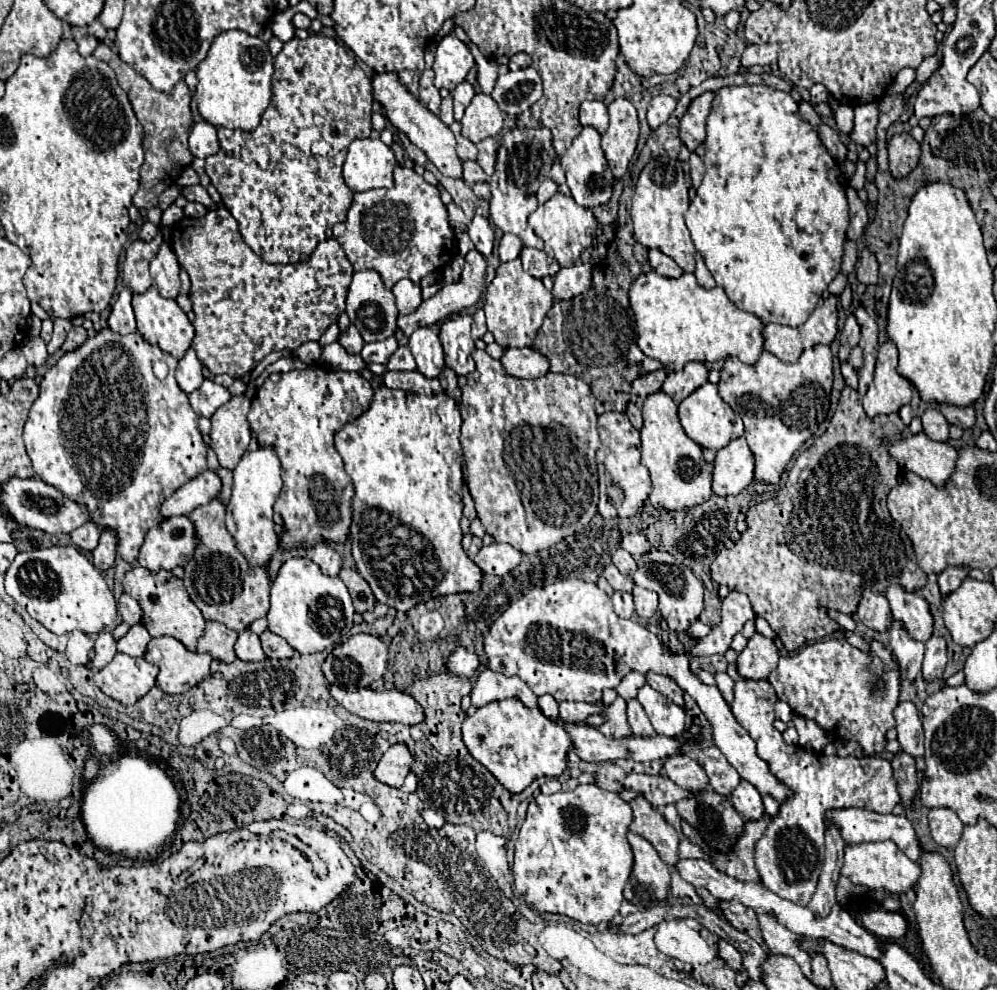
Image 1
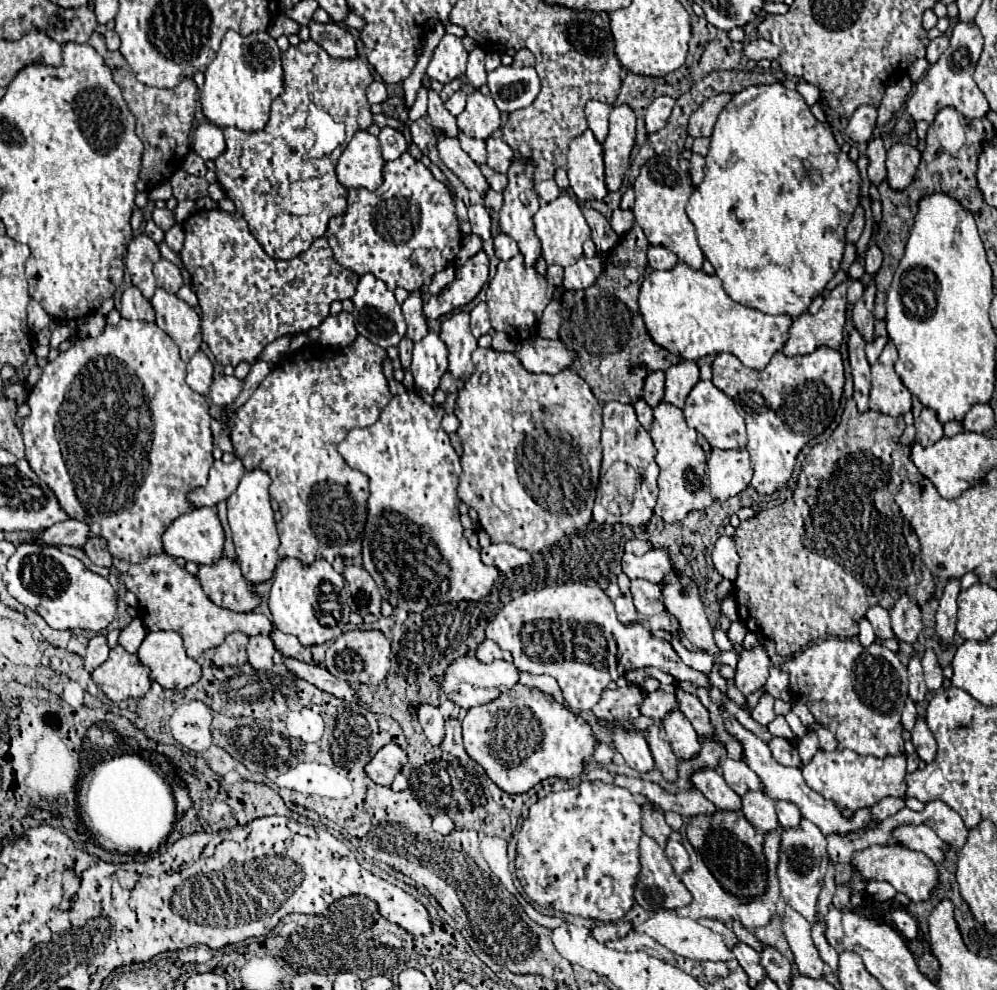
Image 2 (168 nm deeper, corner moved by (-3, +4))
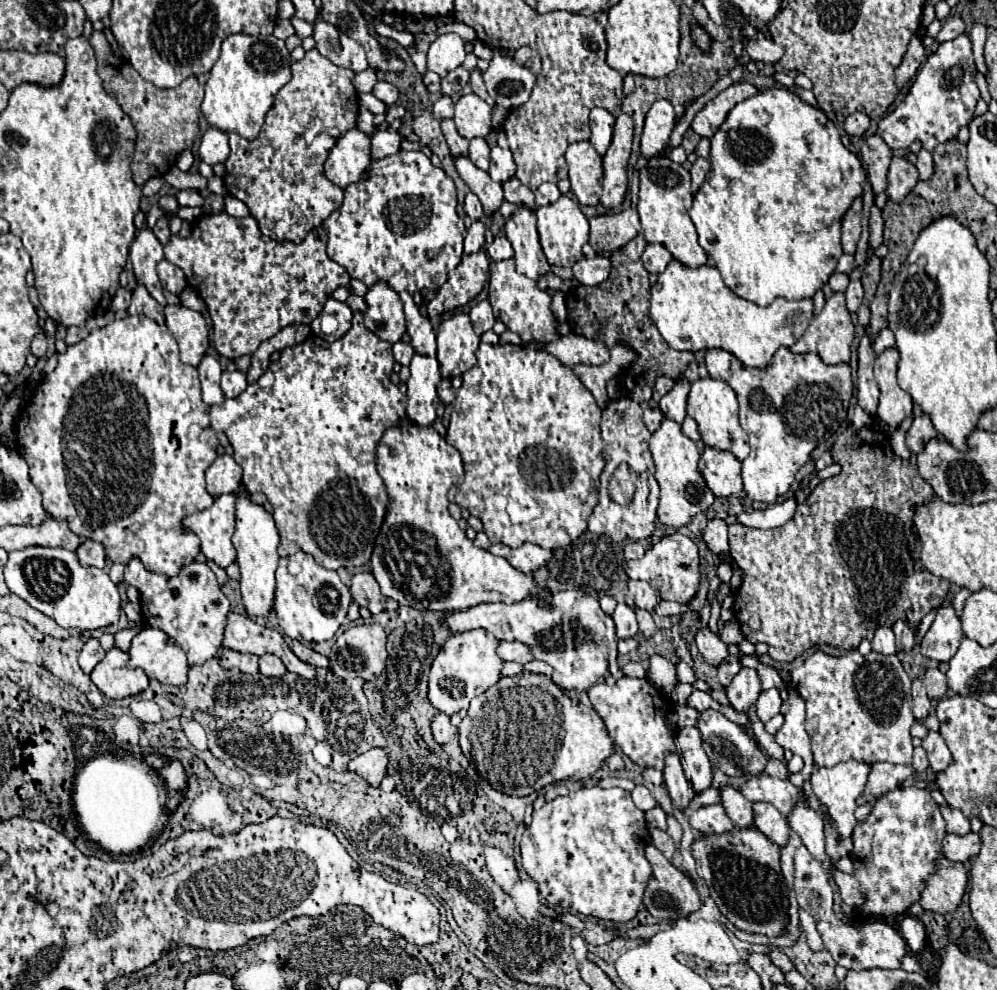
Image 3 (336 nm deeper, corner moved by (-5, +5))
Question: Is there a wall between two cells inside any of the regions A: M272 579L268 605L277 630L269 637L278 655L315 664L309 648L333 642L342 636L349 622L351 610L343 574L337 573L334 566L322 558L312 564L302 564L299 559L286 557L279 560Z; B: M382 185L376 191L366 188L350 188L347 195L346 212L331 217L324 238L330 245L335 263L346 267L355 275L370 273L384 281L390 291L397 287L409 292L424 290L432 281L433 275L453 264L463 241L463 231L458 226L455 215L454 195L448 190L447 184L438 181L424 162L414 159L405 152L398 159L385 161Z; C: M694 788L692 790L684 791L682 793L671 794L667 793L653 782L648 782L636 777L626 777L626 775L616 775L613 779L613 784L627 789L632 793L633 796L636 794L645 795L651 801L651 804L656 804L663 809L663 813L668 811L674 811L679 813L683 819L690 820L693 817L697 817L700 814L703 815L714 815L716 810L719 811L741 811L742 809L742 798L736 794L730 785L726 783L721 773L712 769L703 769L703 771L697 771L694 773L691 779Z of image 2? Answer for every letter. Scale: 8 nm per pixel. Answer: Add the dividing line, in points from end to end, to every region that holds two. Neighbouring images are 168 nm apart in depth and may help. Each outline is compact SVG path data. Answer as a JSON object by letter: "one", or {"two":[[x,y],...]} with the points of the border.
{"A":{"two":[[277,630],[292,634],[303,646],[308,648]]},"B":"one","C":{"two":[[695,789],[699,790],[717,809]]}}

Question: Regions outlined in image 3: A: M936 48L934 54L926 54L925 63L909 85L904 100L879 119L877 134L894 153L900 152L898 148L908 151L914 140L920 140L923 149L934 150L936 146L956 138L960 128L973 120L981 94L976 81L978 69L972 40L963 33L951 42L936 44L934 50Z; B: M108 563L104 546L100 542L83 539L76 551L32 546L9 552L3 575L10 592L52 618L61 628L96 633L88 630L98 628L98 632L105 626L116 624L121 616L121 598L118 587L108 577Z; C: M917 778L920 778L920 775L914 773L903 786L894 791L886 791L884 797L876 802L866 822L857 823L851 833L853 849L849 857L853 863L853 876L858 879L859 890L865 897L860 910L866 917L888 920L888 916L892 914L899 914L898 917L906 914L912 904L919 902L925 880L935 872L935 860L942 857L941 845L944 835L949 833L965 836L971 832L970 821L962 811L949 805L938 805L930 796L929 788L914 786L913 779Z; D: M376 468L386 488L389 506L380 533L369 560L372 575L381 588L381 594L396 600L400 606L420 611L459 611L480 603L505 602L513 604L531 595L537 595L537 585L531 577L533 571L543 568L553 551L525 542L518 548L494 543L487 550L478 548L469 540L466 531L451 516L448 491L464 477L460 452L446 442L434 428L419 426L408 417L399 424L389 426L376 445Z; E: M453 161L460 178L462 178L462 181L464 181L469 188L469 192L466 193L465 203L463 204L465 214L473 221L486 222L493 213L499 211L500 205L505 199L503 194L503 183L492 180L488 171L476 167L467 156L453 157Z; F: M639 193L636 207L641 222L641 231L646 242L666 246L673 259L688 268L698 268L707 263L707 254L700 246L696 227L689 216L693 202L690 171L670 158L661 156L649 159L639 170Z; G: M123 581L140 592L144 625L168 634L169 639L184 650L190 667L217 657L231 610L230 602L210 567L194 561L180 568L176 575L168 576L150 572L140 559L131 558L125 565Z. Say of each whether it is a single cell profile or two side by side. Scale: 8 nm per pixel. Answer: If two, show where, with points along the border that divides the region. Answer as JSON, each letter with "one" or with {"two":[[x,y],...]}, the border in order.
{"A":"one","B":{"two":[[76,551],[77,560],[82,565],[106,568]]},"C":{"two":[[939,805],[938,809],[947,832]]},"D":{"two":[[486,551],[494,555],[500,555],[513,567],[529,574]]},"E":{"two":[[469,191],[479,200],[486,219]]},"F":"one","G":"one"}

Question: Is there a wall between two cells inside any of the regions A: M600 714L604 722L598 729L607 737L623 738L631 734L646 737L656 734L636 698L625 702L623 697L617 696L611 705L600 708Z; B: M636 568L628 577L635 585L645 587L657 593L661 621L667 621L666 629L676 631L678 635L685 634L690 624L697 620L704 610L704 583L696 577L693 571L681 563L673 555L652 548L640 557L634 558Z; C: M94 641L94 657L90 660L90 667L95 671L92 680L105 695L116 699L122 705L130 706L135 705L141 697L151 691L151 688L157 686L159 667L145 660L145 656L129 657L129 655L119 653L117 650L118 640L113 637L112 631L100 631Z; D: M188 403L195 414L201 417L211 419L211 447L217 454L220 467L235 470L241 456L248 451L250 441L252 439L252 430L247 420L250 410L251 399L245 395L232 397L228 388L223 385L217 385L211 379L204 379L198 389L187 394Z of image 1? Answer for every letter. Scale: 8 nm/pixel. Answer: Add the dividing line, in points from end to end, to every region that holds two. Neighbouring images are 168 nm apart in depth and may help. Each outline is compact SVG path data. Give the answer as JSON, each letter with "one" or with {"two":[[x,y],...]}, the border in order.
{"A":{"two":[[626,702],[625,717],[632,733]]},"B":"one","C":{"two":[[117,651],[107,664],[95,671]]},"D":{"two":[[231,395],[220,407],[209,417]]}}

